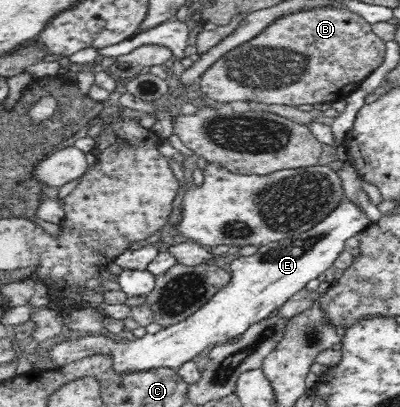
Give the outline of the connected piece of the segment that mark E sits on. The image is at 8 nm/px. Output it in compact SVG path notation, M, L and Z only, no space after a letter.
M346 200L332 210L320 224L295 237L275 241L259 247L250 256L232 260L231 280L200 309L181 322L163 327L157 333L146 333L135 340L115 340L113 334L87 335L54 344L46 356L56 366L65 366L95 354L110 354L115 372L143 372L155 368L177 369L207 348L231 342L241 336L252 324L267 318L278 310L293 294L303 290L309 280L333 267L338 254L345 250L345 240L356 237L371 225L365 212Z

